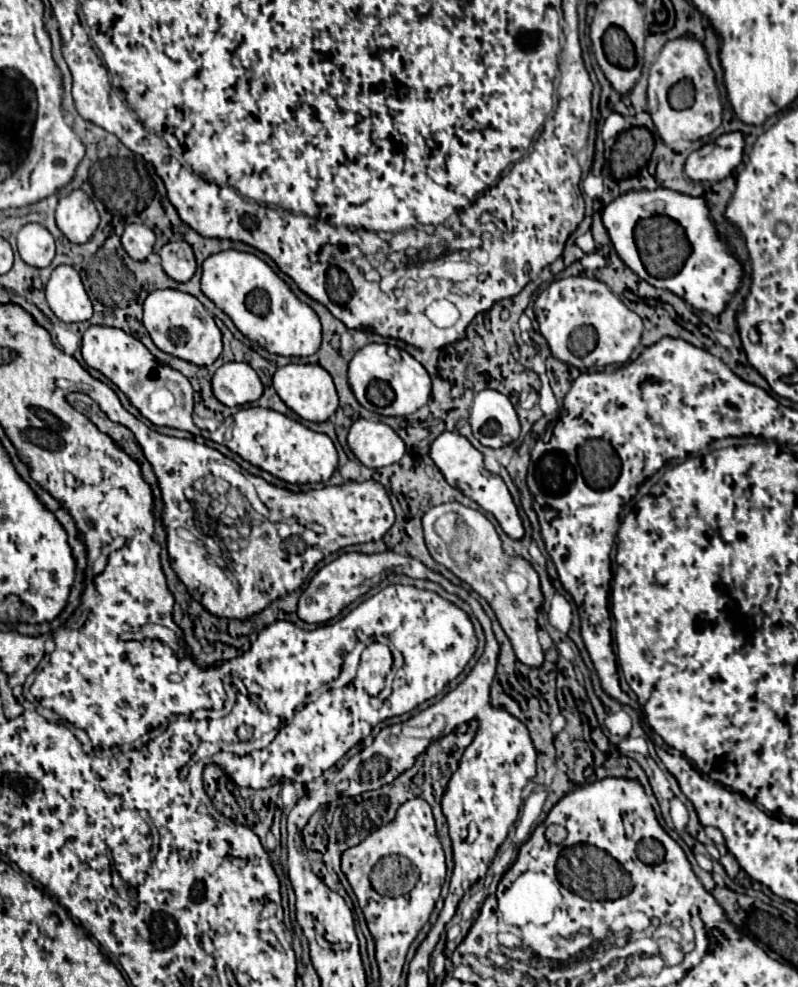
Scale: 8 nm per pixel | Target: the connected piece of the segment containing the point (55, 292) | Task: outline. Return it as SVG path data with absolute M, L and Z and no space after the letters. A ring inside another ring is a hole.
M70 265L54 269L46 285L46 299L54 315L64 323L88 321L92 317L90 297L80 281L80 275Z

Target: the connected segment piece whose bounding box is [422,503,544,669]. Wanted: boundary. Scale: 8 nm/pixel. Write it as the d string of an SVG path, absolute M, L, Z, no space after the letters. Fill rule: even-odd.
M442 503L438 507L428 509L422 517L422 525L424 525L424 539L426 539L426 547L428 547L430 555L440 565L450 569L456 577L466 581L480 597L484 597L490 603L490 607L494 609L502 629L504 629L504 633L508 635L508 639L510 639L510 643L516 651L518 661L522 661L524 665L534 667L534 669L542 667L544 649L538 641L538 617L542 613L544 595L542 595L540 579L538 579L538 573L534 571L534 567L522 557L510 557L502 549L502 541L500 541L496 529L494 529L494 525L482 513L468 509L462 503ZM446 513L454 513L456 527L464 529L466 533L456 533L456 531L450 533L452 525L448 525L444 521L440 521L440 525L442 525L440 531L434 531L434 523Z

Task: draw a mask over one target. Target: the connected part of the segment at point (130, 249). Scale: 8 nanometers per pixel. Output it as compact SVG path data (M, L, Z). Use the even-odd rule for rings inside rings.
M128 225L122 235L122 247L134 261L146 261L154 251L156 237L146 225Z

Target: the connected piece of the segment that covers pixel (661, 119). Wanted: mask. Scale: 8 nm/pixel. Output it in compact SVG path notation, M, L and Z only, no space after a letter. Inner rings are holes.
M680 37L680 39L676 39L676 41L668 41L668 43L664 45L664 49L662 49L662 51L660 51L660 55L658 55L658 59L656 59L656 61L652 63L652 67L650 67L650 77L648 77L648 113L650 113L650 117L652 117L654 125L656 125L656 131L658 131L658 135L660 135L660 137L662 137L662 141L664 141L664 143L668 143L668 145L670 145L670 143L674 143L674 141L678 141L678 139L686 139L686 141L698 141L698 139L702 139L702 137L708 137L708 135L712 135L712 133L714 133L714 131L720 127L720 123L722 123L722 103L720 103L720 93L718 93L718 89L716 89L716 83L714 83L714 71L710 69L710 63L708 63L708 57L706 57L706 49L704 49L704 45L700 45L700 41L696 41L696 39L692 39L692 37ZM680 79L690 79L690 81L694 83L694 87L696 87L696 101L694 101L694 105L692 105L692 93L690 93L690 91L684 91L684 89L682 89L682 85L676 85ZM670 87L672 87L672 89L676 89L676 91L674 91L674 97L676 97L676 99L674 99L674 103L672 103L672 107L674 107L676 111L674 111L674 109L668 105L668 89L670 89Z

